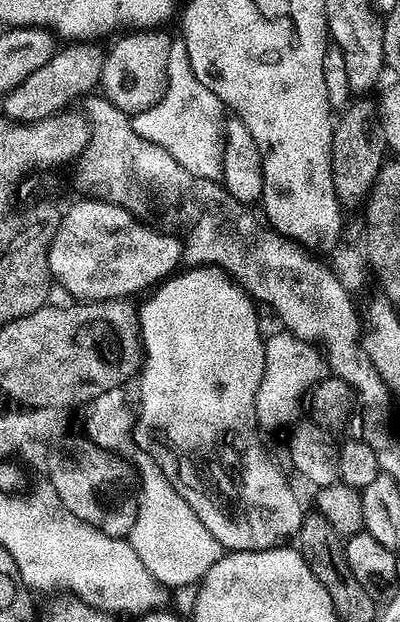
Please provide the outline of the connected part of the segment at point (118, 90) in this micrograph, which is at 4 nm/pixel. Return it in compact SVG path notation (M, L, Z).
M162 29L137 30L126 33L113 47L108 47L103 60L103 72L101 73L100 89L104 97L109 99L115 108L119 108L124 114L130 116L150 110L154 104L165 94L167 88L167 60L171 60L171 48L174 44L172 37L168 38Z

